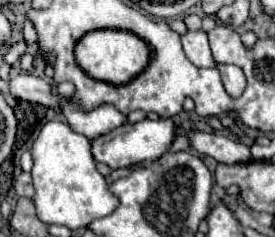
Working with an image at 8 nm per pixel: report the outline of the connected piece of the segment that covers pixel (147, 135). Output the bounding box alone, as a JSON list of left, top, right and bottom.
[92,119,174,169]

